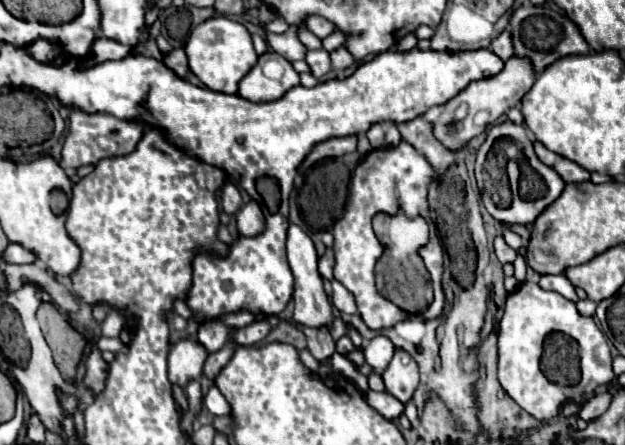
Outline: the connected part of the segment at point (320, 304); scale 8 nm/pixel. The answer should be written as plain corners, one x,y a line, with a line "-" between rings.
296,224
288,226
288,238
286,238
286,250
288,250
288,262
294,274
294,302
296,302
296,310
294,310
294,324
302,324
302,326
330,326
332,322
332,306
330,306
330,298
326,296
324,288
322,288
322,276
318,272
318,254
314,248
312,238

